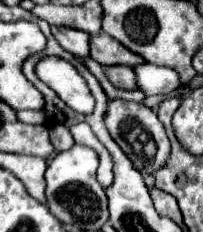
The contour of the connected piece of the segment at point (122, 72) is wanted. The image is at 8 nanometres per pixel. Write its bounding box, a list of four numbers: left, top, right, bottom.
[104,65,136,89]

